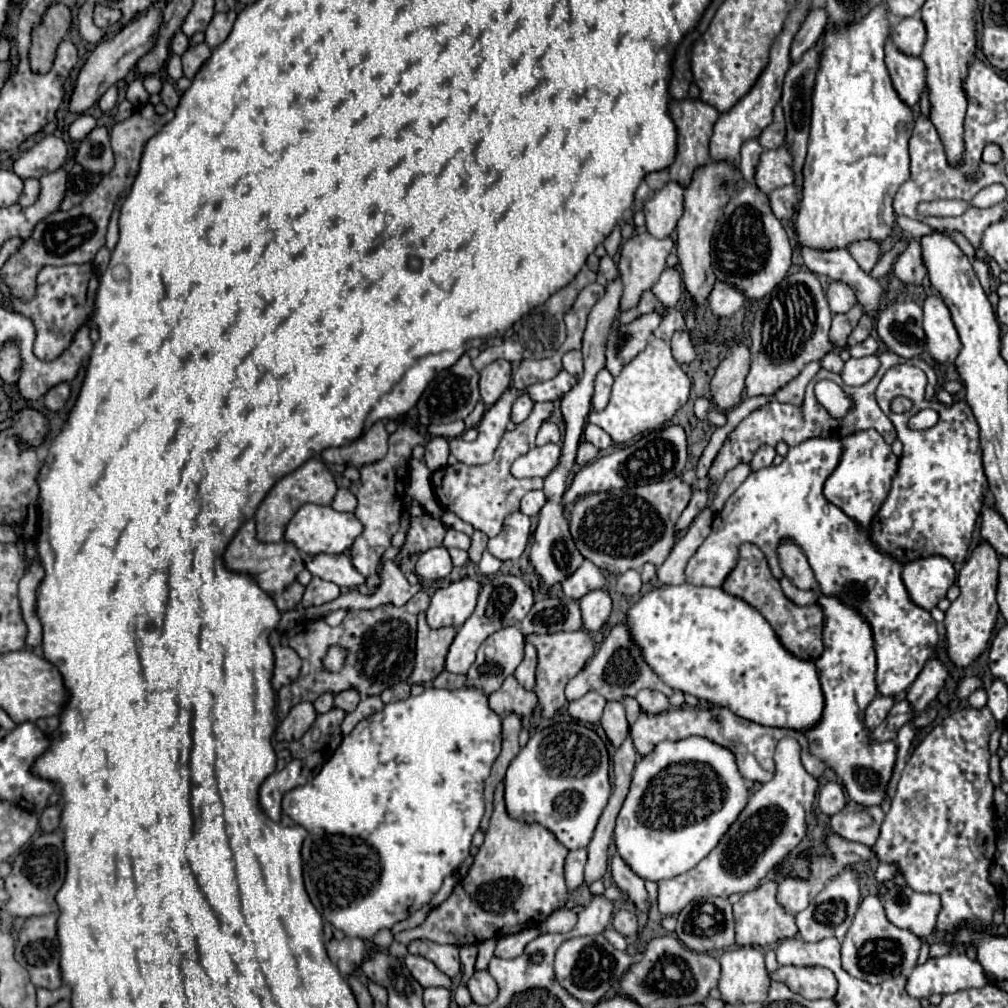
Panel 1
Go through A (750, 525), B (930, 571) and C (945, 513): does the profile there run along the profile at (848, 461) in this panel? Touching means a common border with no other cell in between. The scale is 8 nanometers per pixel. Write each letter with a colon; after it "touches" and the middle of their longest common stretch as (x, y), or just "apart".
A: touches (837, 505)
B: apart
C: touches (887, 495)

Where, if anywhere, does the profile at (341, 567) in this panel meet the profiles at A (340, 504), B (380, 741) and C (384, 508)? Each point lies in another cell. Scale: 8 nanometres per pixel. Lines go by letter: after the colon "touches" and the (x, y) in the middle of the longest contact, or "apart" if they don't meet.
A: apart
B: apart
C: touches (353, 565)

